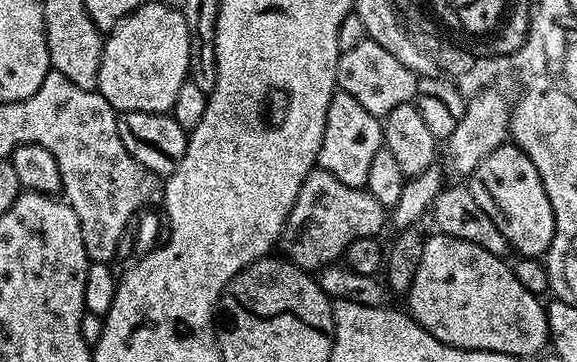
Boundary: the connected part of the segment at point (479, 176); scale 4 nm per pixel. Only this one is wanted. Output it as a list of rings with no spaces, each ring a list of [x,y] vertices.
[[[506,143],[491,151],[489,155],[467,178],[471,195],[475,195],[475,203],[491,215],[491,223],[503,231],[503,239],[507,239],[510,250],[522,257],[540,258],[548,253],[549,244],[555,235],[555,215],[551,211],[551,199],[547,199],[547,191],[543,187],[543,179],[539,179],[539,171],[535,171],[535,163],[517,145]]]

